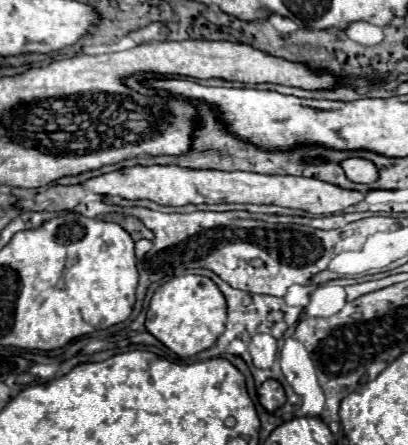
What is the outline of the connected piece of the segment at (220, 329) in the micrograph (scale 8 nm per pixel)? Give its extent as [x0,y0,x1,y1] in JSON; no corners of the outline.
[145,274,227,358]

